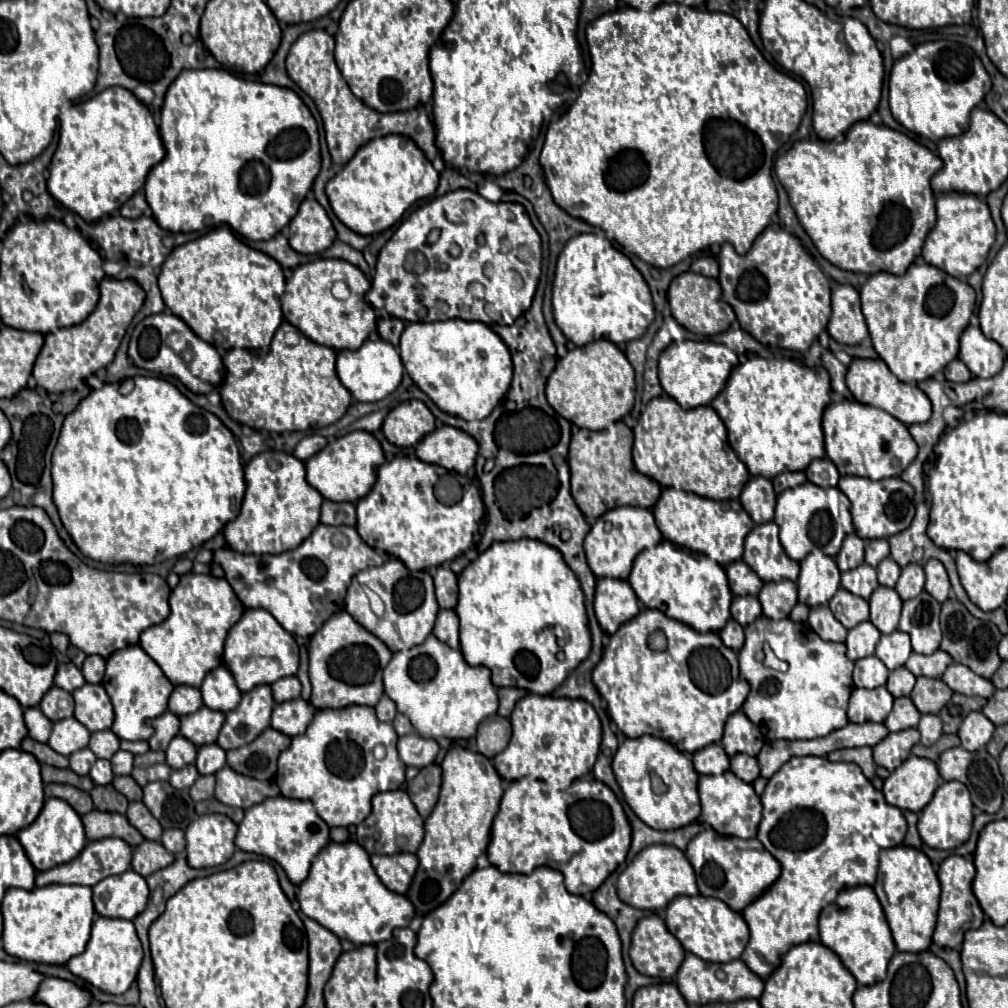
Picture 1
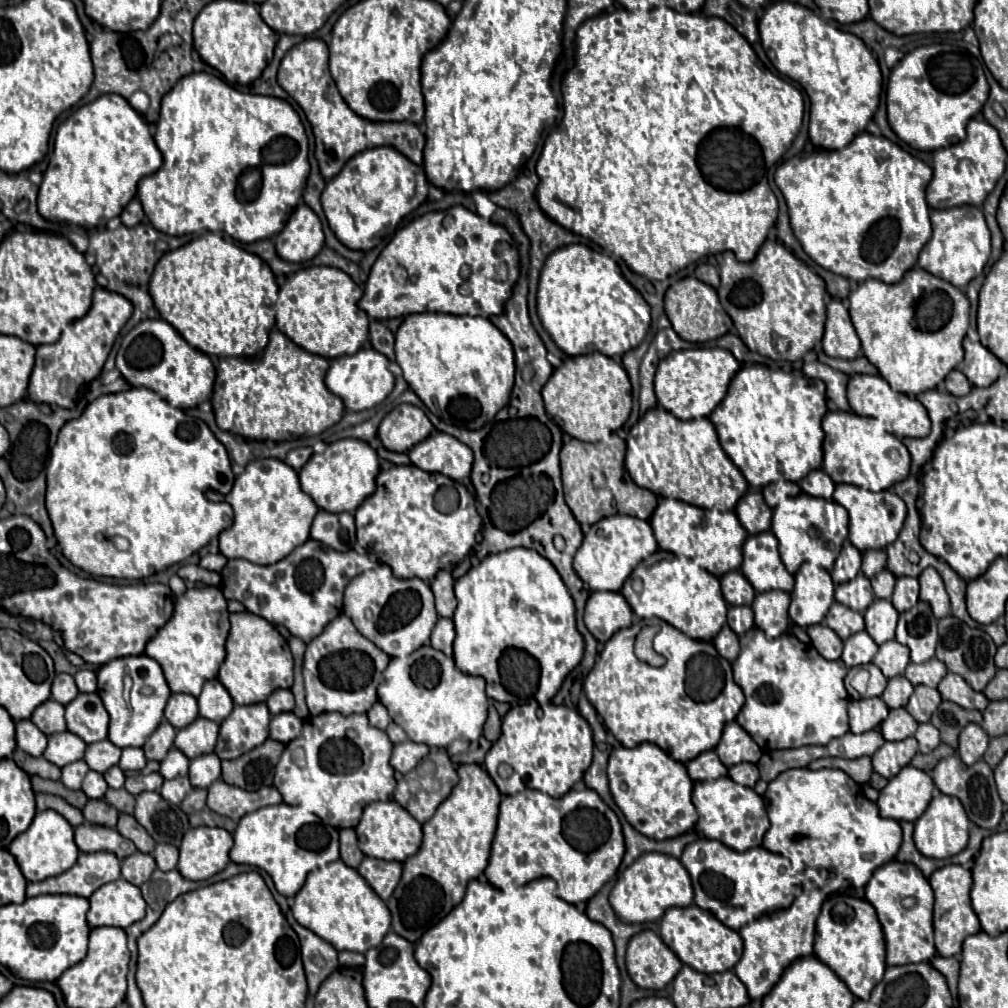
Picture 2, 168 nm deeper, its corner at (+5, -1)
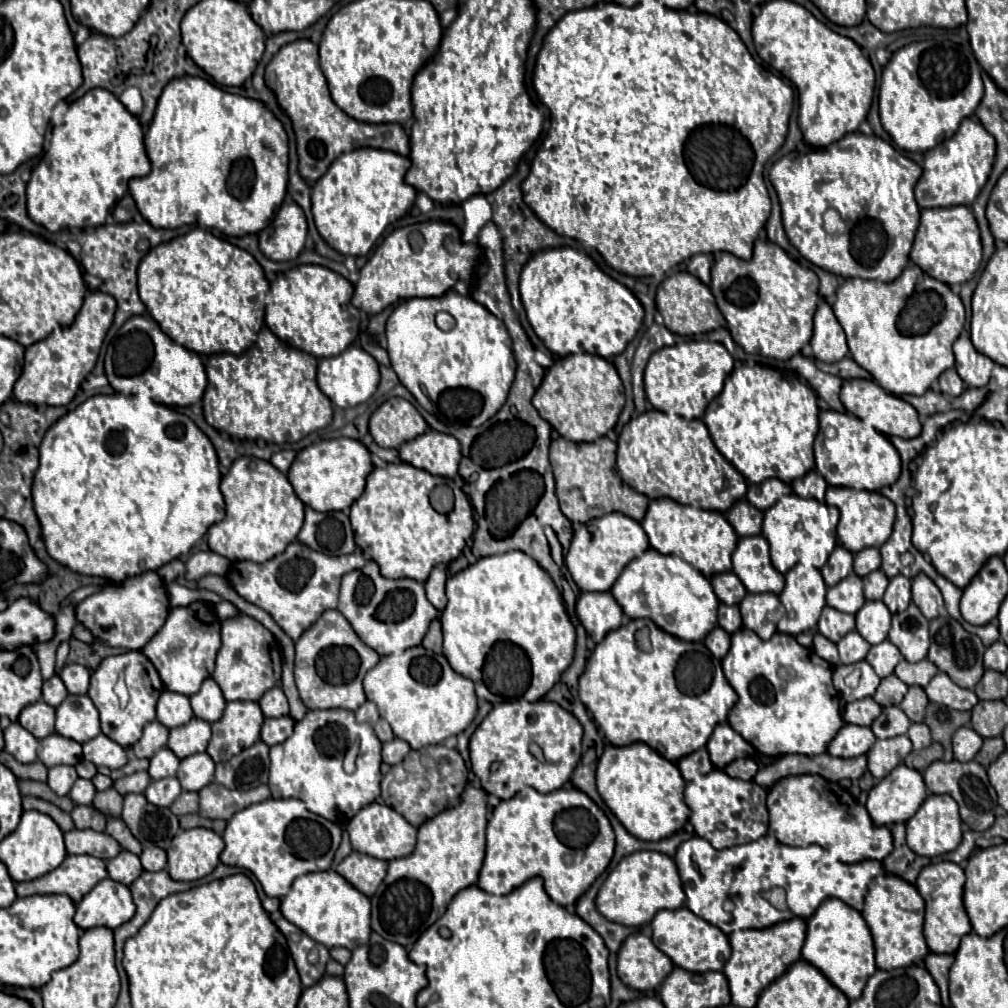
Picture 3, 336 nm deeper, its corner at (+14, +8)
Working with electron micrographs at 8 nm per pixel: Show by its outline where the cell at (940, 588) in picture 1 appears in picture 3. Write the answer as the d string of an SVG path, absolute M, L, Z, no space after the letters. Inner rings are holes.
M919 573L913 577L911 593L913 593L913 603L921 609L921 613L927 619L933 619L939 615L939 607L943 605L943 595L939 587L925 573Z

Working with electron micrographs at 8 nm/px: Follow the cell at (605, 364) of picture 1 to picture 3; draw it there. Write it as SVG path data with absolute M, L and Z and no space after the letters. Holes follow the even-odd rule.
M579 351L561 359L555 359L555 363L549 367L549 375L547 379L541 381L539 389L533 395L533 405L539 411L539 415L551 423L551 427L563 435L569 441L595 441L599 437L603 437L611 427L615 427L619 413L625 405L625 393L623 393L623 383L617 375L617 369L613 367L611 361L595 355L595 353L587 353L587 351ZM573 389L577 395L581 395L581 403L579 405L571 405L565 399L565 393Z

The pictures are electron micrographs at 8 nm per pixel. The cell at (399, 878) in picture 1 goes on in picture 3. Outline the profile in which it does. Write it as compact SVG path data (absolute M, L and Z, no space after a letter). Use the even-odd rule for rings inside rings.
M353 851L335 867L335 871L341 873L361 893L371 897L387 873L387 861Z

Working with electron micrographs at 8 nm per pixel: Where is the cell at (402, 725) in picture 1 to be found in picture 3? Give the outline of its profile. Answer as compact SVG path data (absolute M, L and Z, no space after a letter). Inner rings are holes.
M379 719L373 727L375 727L375 733L377 733L377 737L379 737L381 741L391 741L391 739L395 737L391 725L389 725L385 719Z

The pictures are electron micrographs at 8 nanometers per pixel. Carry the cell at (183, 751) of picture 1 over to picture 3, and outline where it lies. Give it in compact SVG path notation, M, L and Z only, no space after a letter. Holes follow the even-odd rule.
M161 747L153 757L149 765L149 775L151 779L163 779L163 777L173 777L179 767L179 757L169 749Z

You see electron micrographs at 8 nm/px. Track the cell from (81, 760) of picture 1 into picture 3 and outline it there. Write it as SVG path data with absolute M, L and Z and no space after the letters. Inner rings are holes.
M55 765L55 767L49 767L47 783L57 795L67 795L77 777L79 775L77 775L75 767L71 767L71 765Z

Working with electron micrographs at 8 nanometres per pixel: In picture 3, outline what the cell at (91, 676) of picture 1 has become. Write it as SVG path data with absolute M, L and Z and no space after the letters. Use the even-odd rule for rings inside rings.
M69 663L61 669L61 679L67 687L69 693L73 695L83 695L87 693L87 687L89 687L89 669L85 665L79 665L79 663Z

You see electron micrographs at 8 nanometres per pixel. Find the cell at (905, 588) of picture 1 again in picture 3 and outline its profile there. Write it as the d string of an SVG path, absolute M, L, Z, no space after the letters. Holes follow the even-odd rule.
M895 575L889 579L889 587L883 595L883 603L889 607L891 613L903 611L911 601L911 579L905 575Z

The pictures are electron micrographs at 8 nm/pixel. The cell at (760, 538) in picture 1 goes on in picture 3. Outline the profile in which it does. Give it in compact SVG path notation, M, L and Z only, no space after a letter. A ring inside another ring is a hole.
M763 535L741 537L733 553L733 573L741 579L747 591L773 591L781 593L785 583L769 559L769 543Z

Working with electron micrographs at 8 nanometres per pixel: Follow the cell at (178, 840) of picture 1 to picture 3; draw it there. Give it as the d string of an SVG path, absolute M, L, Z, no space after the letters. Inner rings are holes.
M147 847L141 853L141 865L145 871L161 871L167 867L167 853L161 847Z

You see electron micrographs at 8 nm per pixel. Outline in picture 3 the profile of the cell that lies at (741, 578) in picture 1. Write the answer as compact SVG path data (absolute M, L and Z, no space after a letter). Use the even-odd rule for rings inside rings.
M731 571L727 573L717 573L711 577L711 585L715 595L719 597L721 603L729 603L729 605L737 605L741 603L741 599L747 595L745 585L739 581L739 577Z

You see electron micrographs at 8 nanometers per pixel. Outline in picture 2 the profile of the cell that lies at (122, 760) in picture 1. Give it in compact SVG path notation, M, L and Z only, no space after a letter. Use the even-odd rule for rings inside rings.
M112 766L106 774L104 774L104 780L108 782L110 788L122 788L124 786L124 772L118 768L118 766Z

